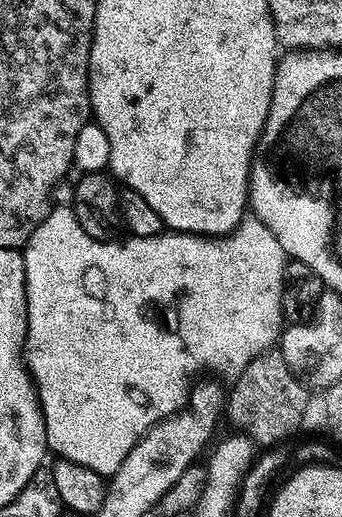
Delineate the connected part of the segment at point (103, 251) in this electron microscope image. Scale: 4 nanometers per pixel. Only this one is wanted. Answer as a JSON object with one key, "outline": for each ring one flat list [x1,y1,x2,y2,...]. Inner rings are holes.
{"outline":[[53,205,53,206,50,206,50,208,49,208,49,212,48,212,48,213,47,213,47,217,46,217,46,218,45,218,45,219,44,219,44,221,42,221,42,223,40,223,40,225,39,225,39,226,37,226,37,228,36,228,36,229,35,229,35,233,31,233,31,237,30,237,30,238,29,238,29,240,28,240,28,241,27,241,27,242,25,242,25,246,24,246,24,248,23,248,23,254,24,254,24,256,25,256,25,288,26,288,26,289,27,289,27,333,26,333,26,334,25,334,25,350,24,350,24,352,23,352,23,354,24,354,24,357,25,357,25,366,26,366,26,367,28,367,28,368,29,368,29,374,30,374,30,375,32,375,32,377,33,377,33,383,34,383,34,384,35,384,35,385,36,385,36,387,37,387,37,400,39,400,39,402,41,402,41,412,42,412,42,413,43,413,43,417,44,417,44,418,45,418,45,432,46,432,46,433,47,433,47,441,48,441,48,442,49,442,49,451,50,451,50,452,52,452,52,454,54,454,54,453,55,453,55,454,54,454,54,456,57,456,57,457,60,457,60,458,62,458,62,459,66,459,66,460,67,460,67,461,71,461,71,462,72,462,72,463,78,463,78,464,79,464,79,465,83,465,83,466,84,466,84,467,86,467,86,468,87,468,87,469,91,469,91,470,92,470,92,471,94,471,94,472,95,472,95,473,99,473,99,474,100,474,100,475,101,475,101,476,103,476,103,477,111,477,111,476,113,476,113,475,114,475,114,473,116,473,116,471,117,471,117,470,118,470,118,469,119,469,119,465,123,465,123,461,124,461,124,460,125,460,125,458,126,458,126,457,127,457,127,453,131,453,131,449,132,449,132,448,133,448,133,446,134,446,134,445,135,445,135,444,137,444,137,443,138,443,138,441,140,441,140,440,141,440,141,439,142,439,142,438,143,438,143,437,144,437,144,436,145,436,145,434,147,434,147,432,149,432,149,431,150,431,150,430,151,430,151,429,152,429,152,428,153,428,153,427,154,427,154,425,155,425,155,424,157,424,157,423,160,423,160,422,161,422,161,420,163,420,163,419,168,419,168,418,169,418,169,416,171,416,171,415,175,415,175,414,177,414,177,412,178,412,178,411,180,411,180,410,182,410,182,408,184,408,184,407,185,407,185,406,186,406,186,404,188,404,188,402,189,402,189,394,190,394,190,392,191,392,191,382,190,382,190,383,189,383,189,379,193,379,193,378,194,378,194,379,193,379,193,380,196,380,196,379,197,379,197,378,198,378,198,377,201,377,201,376,197,376,197,377,196,377,196,375,201,375,201,374,203,374,203,373,204,373,204,371,210,371,210,373,211,373,211,374,213,374,213,375,229,375,229,376,228,376,228,377,235,377,235,376,236,376,236,375,237,375,237,374,239,374,239,373,240,373,240,371,242,371,242,369,243,369,243,368,245,368,245,367,246,367,246,366,247,366,247,365,248,365,248,363,250,363,250,362,251,362,251,360,252,360,252,359,254,359,254,358,255,358,255,357,259,357,259,356,260,356,260,355,262,355,262,353,264,353,264,351,267,351,267,350,270,350,270,348,272,348,272,347,273,347,273,346,274,346,274,344,276,344,276,343,277,343,277,342,278,342,278,339,279,339,279,336,280,336,280,334,281,334,281,332,282,332,282,330,283,330,283,322,282,322,282,323,281,323,281,319,282,319,282,320,283,320,283,312,282,312,282,309,281,309,281,295,282,295,282,294,283,294,283,293,284,293,284,292,285,292,285,264,286,264,286,262,287,262,287,256,286,256,286,253,285,253,285,250,284,250,284,249,283,249,283,245,279,245,279,241,278,241,278,240,277,240,277,238,276,238,276,237,275,237,275,235,274,235,274,234,273,234,273,233,271,233,271,231,270,231,270,230,269,230,269,229,267,229,267,227,266,227,266,226,265,226,265,225,263,225,263,223,262,223,262,222,261,222,261,221,259,221,259,220,258,220,258,219,255,219,255,218,252,218,252,217,246,217,246,218,244,218,244,219,242,219,242,220,241,220,241,222,240,222,240,223,238,223,238,225,237,225,237,227,236,227,236,228,234,228,234,230,233,230,233,231,228,231,228,232,226,232,226,234,225,234,225,235,218,235,218,236,216,236,216,235,187,235,187,234,184,234,184,233,162,233,162,234,160,234,160,235,152,235,152,236,151,236,151,237,129,237,129,238,126,238,126,240,127,240,127,241,126,241,126,243,117,243,117,242,118,242,118,241,102,241,102,240,99,240,99,239,92,239,92,238,91,238,91,236,89,236,89,234,88,234,88,233,86,233,86,232,85,232,85,230,84,230,84,229,83,229,83,225,79,225,79,221,78,221,78,220,77,220,77,219,76,219,76,218,75,218,75,216,74,216,74,215,73,215,73,209,72,209,72,206,69,206,69,205,65,205,65,207,57,207,57,205]]}

